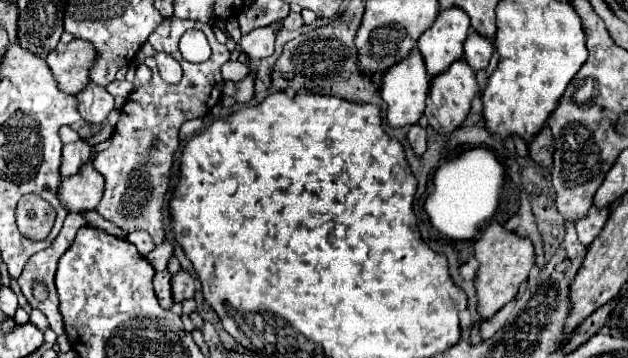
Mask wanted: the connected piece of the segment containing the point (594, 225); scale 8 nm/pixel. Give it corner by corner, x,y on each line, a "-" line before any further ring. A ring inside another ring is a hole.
592,204
590,212
586,212
586,216
582,216
582,220
576,220
578,240
584,246
590,246
592,240
600,234
600,230
604,228
610,212
612,212
612,208
594,208
594,204

